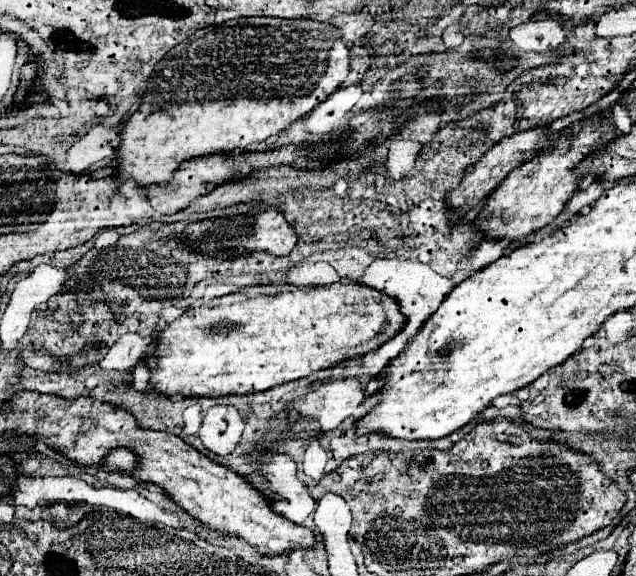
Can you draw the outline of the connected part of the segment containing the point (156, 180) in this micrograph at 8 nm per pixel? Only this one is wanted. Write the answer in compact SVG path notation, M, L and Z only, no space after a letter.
M236 18L236 20L228 20L224 24L218 26L208 26L202 28L198 32L194 32L192 36L188 36L184 42L176 44L156 66L154 72L148 80L148 88L144 90L144 100L140 104L140 108L128 118L128 122L124 124L122 132L120 132L120 146L116 148L116 168L112 178L116 182L126 182L126 180L134 180L138 184L160 184L164 180L172 178L172 172L190 158L200 158L200 156L208 156L214 152L236 152L242 150L250 144L260 144L264 140L268 140L270 136L276 136L278 132L286 130L294 120L298 120L300 116L304 116L306 112L310 112L312 108L316 108L316 104L324 102L348 76L350 72L350 62L348 62L350 54L348 48L344 44L344 40L340 38L340 32L336 32L336 28L332 28L330 24L322 24L322 22L312 22L312 20L284 20L284 18Z

